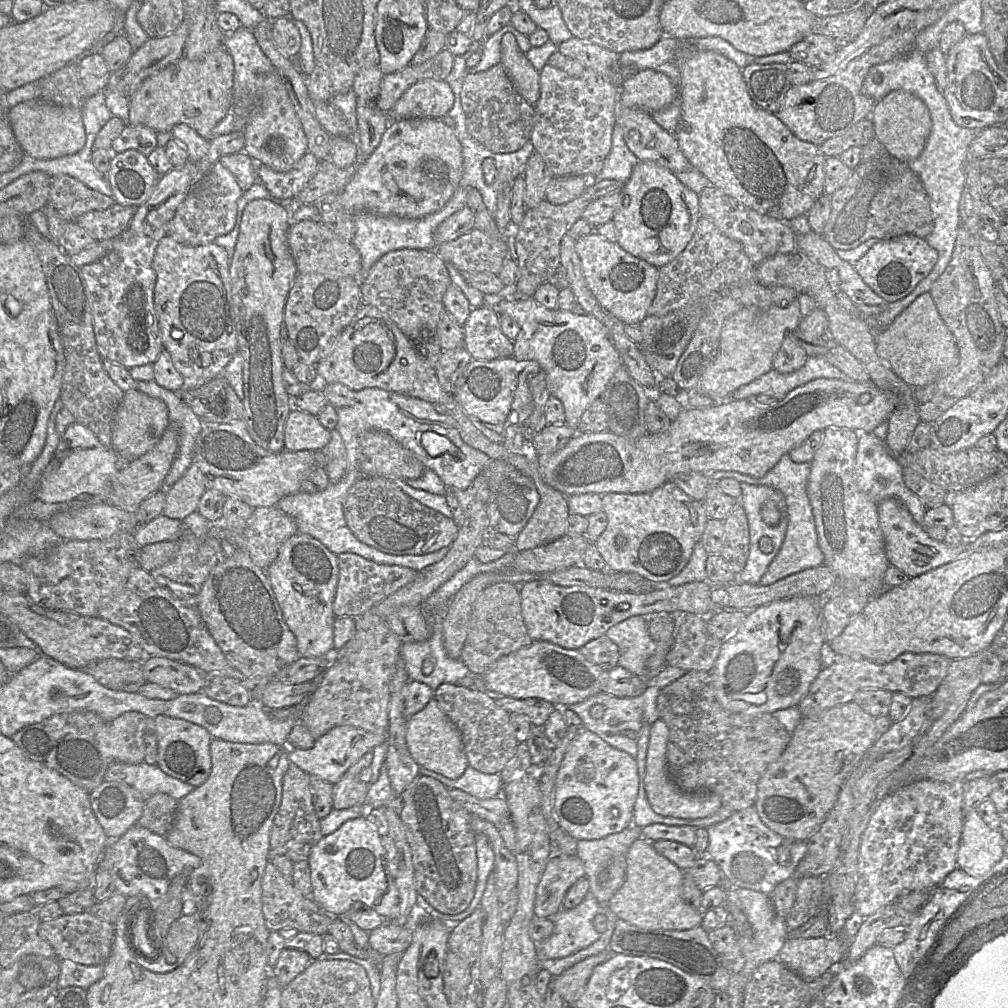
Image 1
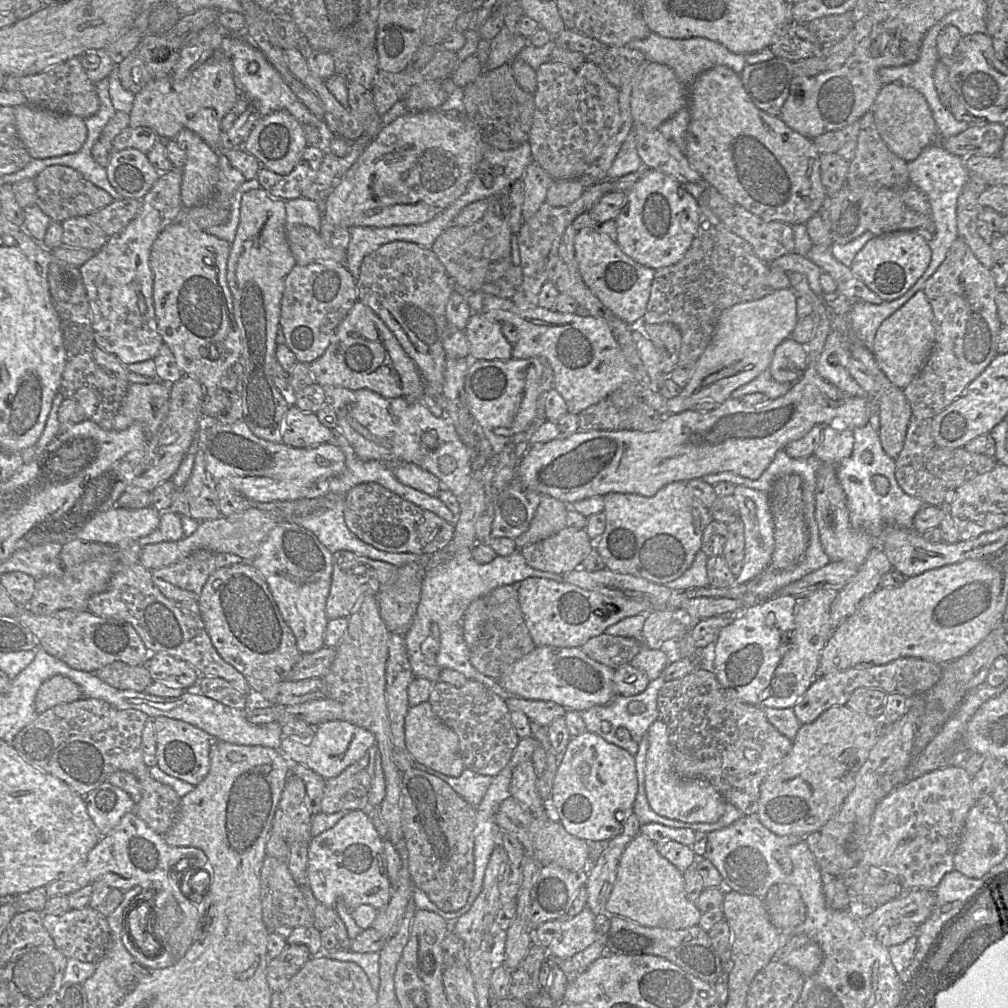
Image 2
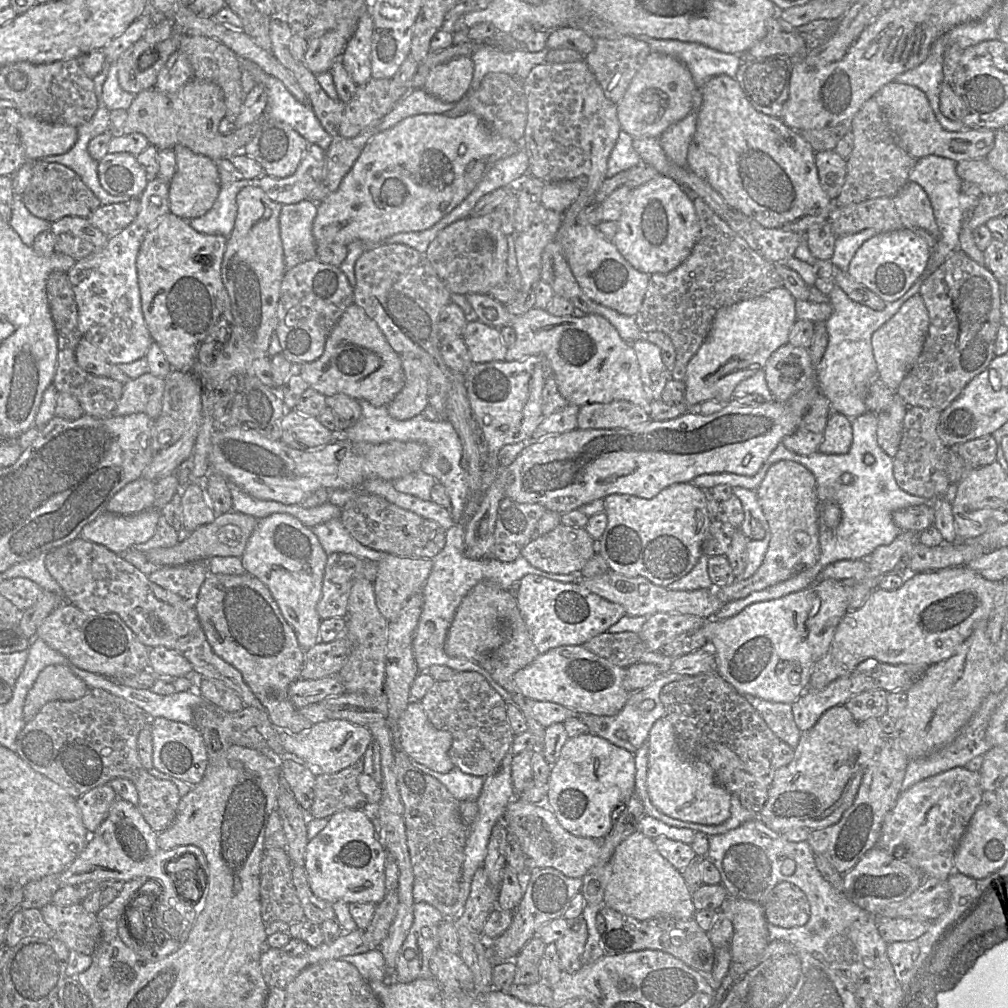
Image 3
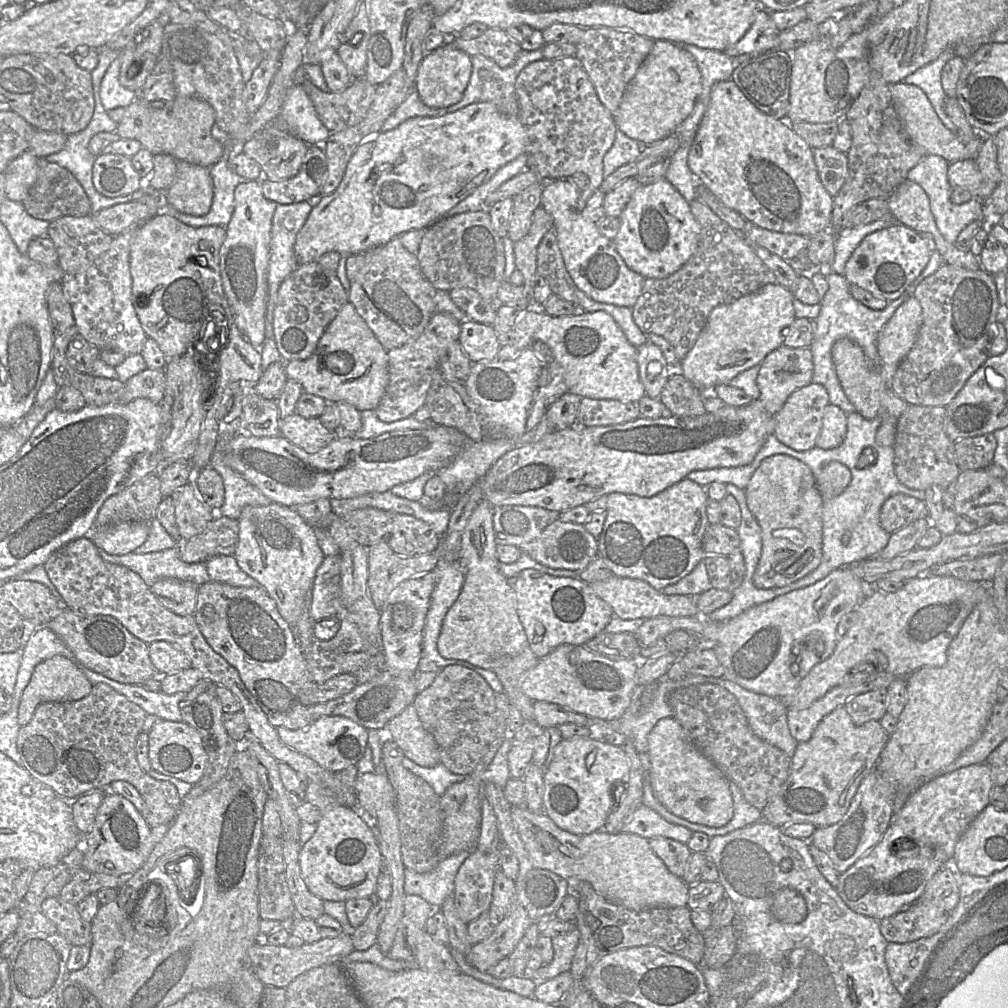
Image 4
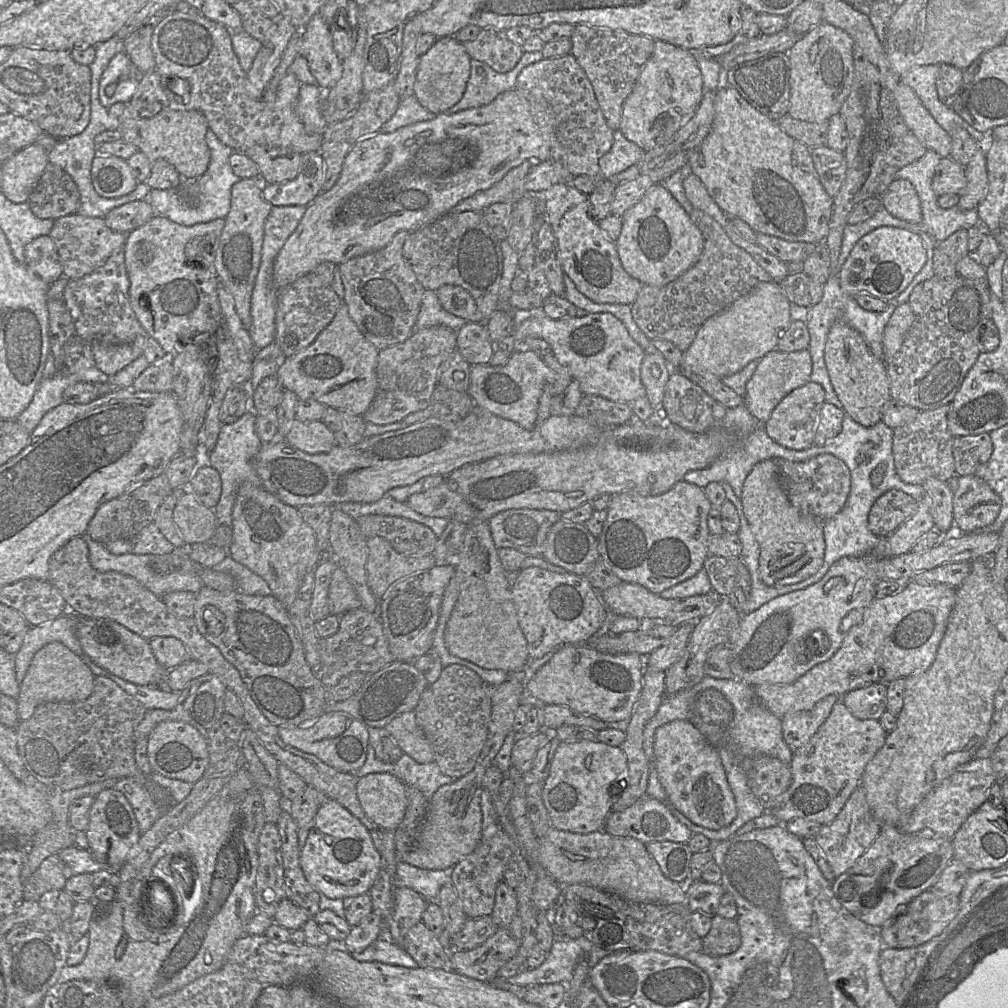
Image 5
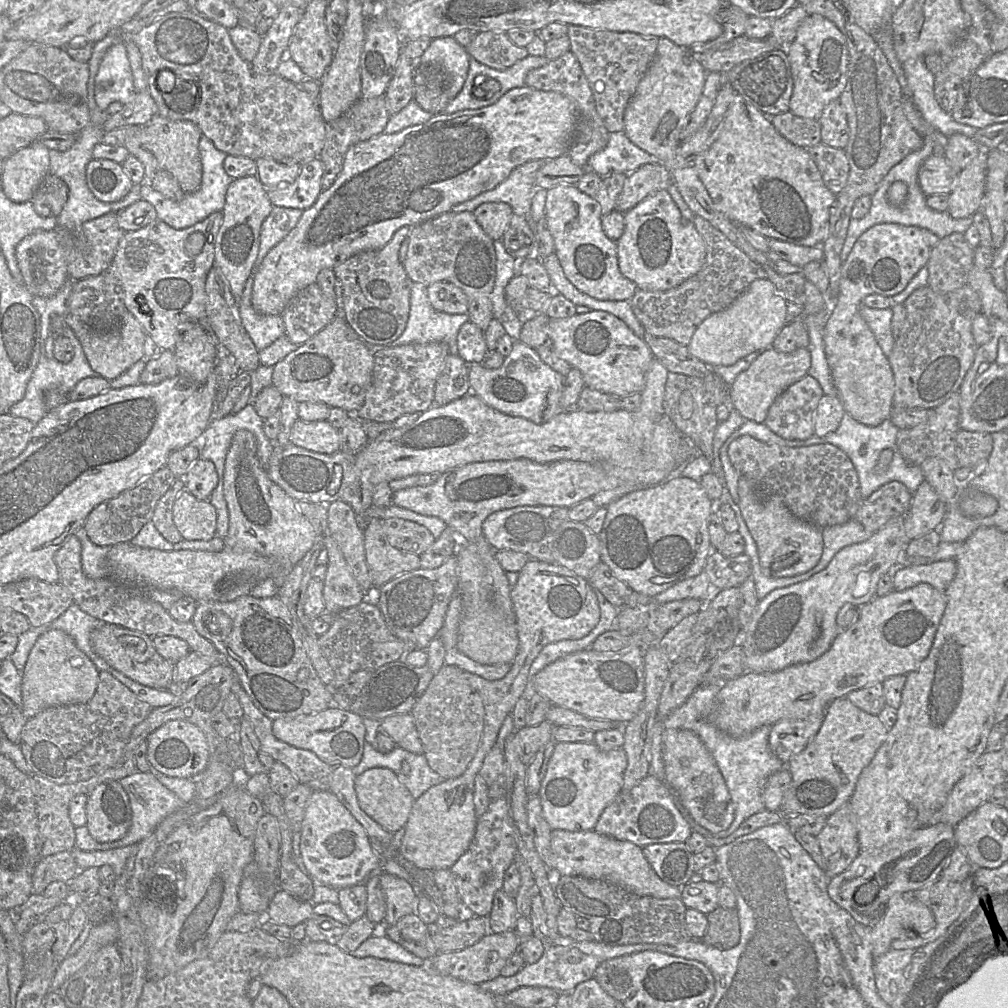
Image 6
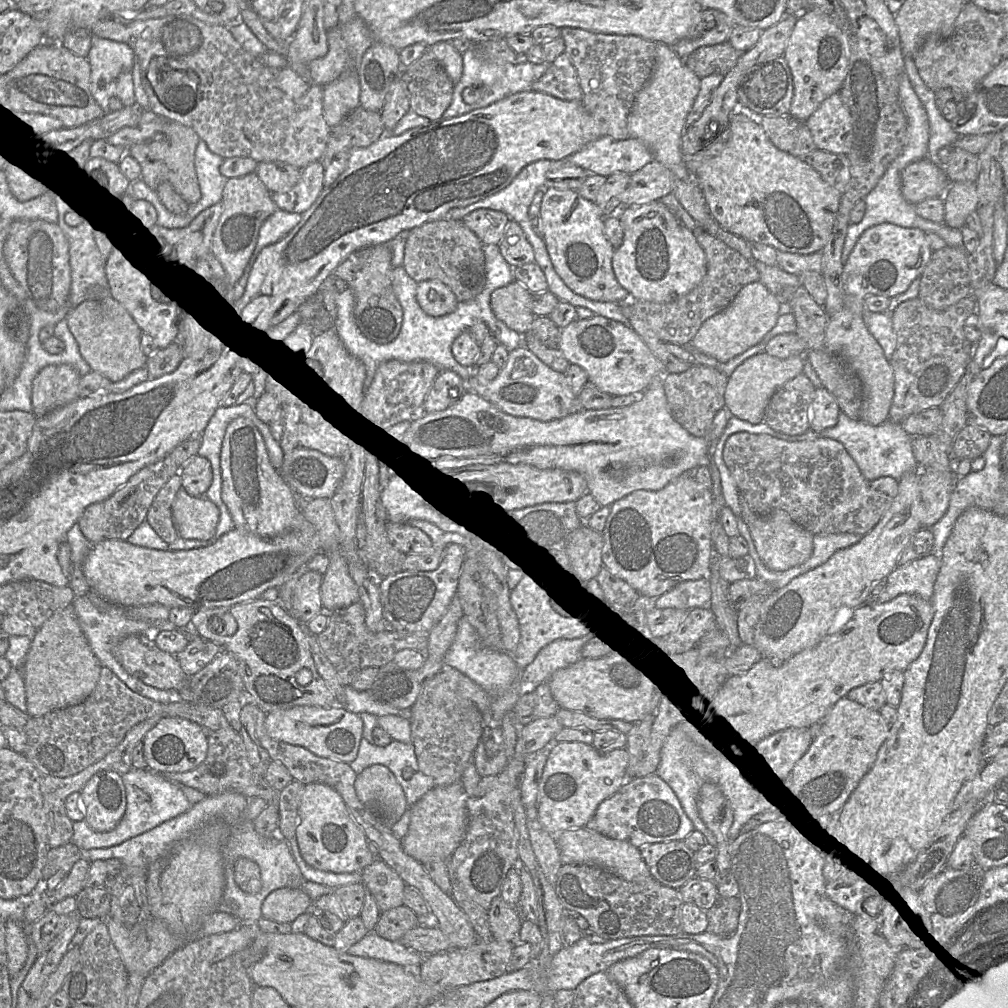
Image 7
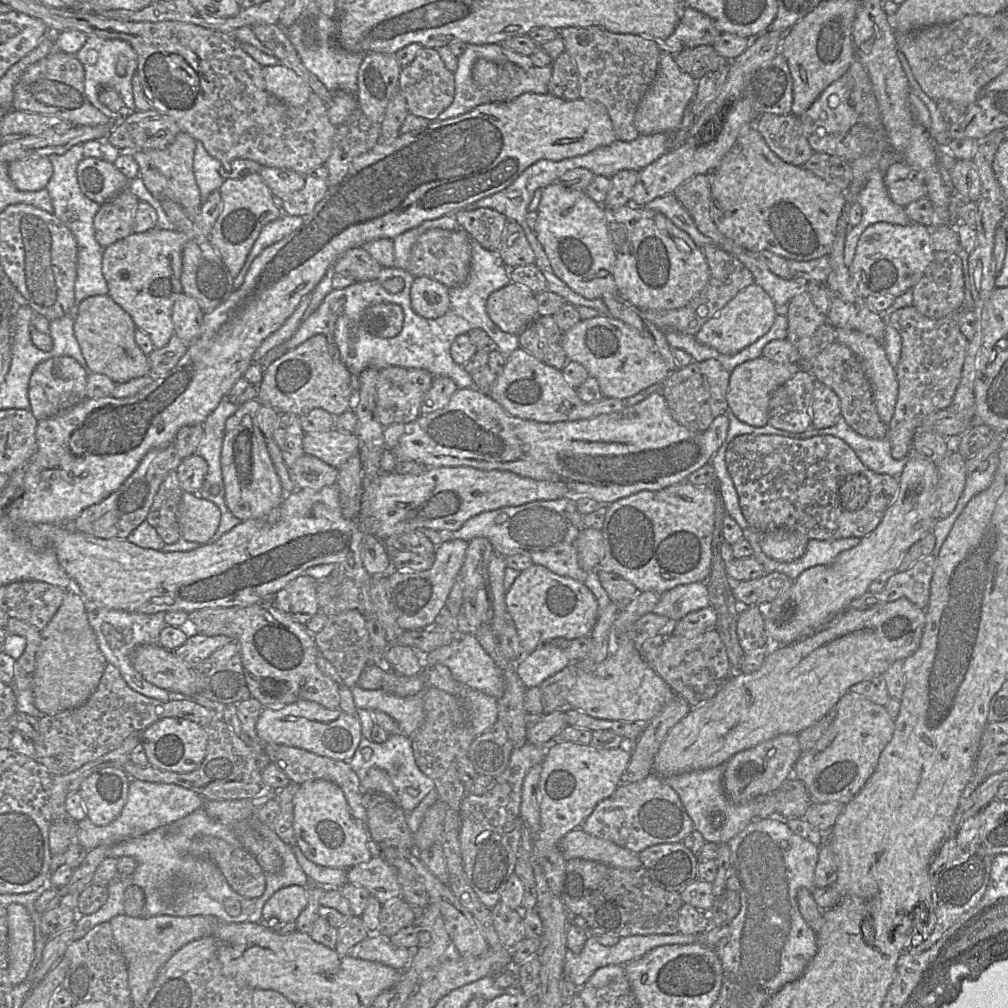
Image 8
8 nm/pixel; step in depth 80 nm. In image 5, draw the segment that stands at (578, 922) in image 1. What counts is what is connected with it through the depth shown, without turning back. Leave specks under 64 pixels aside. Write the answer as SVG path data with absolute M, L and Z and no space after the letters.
M589 934L577 939L555 940L545 961L539 967L535 969L522 969L522 971L515 976L508 978L507 981L520 987L553 983L568 984L572 980L575 967L580 960L586 960L589 967L593 968L601 959L613 953L617 952L611 952L597 946Z

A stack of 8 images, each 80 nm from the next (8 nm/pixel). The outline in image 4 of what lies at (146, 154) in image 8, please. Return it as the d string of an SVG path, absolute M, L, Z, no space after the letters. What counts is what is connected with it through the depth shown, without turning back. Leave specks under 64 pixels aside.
M176 96L163 108L154 108L145 100L136 98L125 108L125 114L117 124L116 134L123 139L138 140L153 155L169 154L177 161L210 168L225 152L223 144L211 134L214 124L215 110L202 98Z

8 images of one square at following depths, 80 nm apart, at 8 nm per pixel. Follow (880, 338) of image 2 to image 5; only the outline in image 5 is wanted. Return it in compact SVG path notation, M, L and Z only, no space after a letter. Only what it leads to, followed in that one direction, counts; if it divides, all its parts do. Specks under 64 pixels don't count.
M909 303L897 305L884 331L884 361L891 359L899 351L912 322L913 312Z

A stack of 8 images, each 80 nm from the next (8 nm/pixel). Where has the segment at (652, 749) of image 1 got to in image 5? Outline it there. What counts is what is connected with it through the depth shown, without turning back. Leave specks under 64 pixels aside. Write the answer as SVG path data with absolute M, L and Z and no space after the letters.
M688 720L660 726L654 736L657 774L671 803L693 823L711 830L729 826L737 815L735 798L727 781L718 748L712 746Z

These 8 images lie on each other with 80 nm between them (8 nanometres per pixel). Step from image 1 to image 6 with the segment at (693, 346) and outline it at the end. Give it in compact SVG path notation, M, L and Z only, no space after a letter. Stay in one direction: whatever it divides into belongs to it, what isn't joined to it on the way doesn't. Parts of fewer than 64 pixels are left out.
M695 215L692 221L706 245L706 258L702 269L679 286L666 291L637 290L629 301L634 315L645 329L646 335L654 338L669 338L683 346L690 343L698 326L708 316L730 306L753 281L767 278L764 267L751 260L709 221Z

